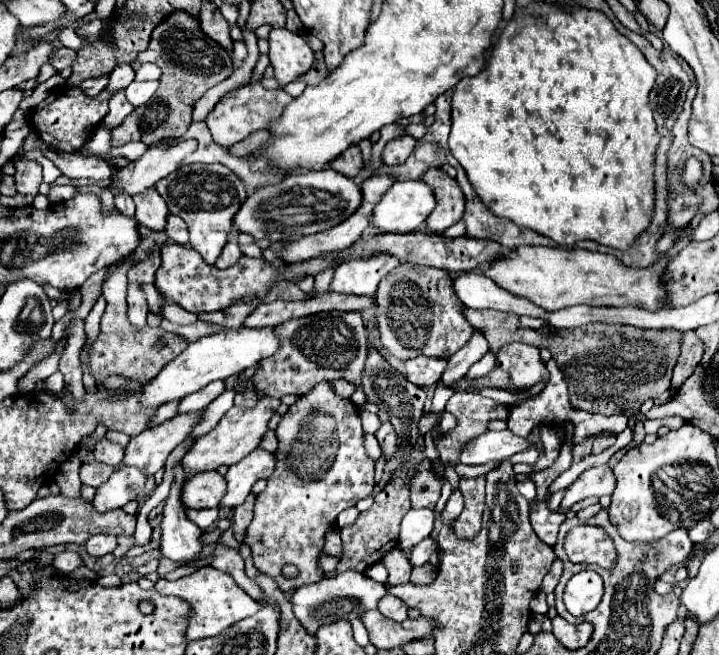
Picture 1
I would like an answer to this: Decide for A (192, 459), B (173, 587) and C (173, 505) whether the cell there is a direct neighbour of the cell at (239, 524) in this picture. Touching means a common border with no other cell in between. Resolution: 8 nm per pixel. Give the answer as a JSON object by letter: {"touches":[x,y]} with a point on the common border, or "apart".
{"A":"apart","B":"apart","C":"apart"}

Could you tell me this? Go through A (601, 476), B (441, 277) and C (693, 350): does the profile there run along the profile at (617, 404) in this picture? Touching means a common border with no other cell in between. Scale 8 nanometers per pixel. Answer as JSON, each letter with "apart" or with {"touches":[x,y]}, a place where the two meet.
{"A":"apart","B":{"touches":[466,319]},"C":{"touches":[676,361]}}

